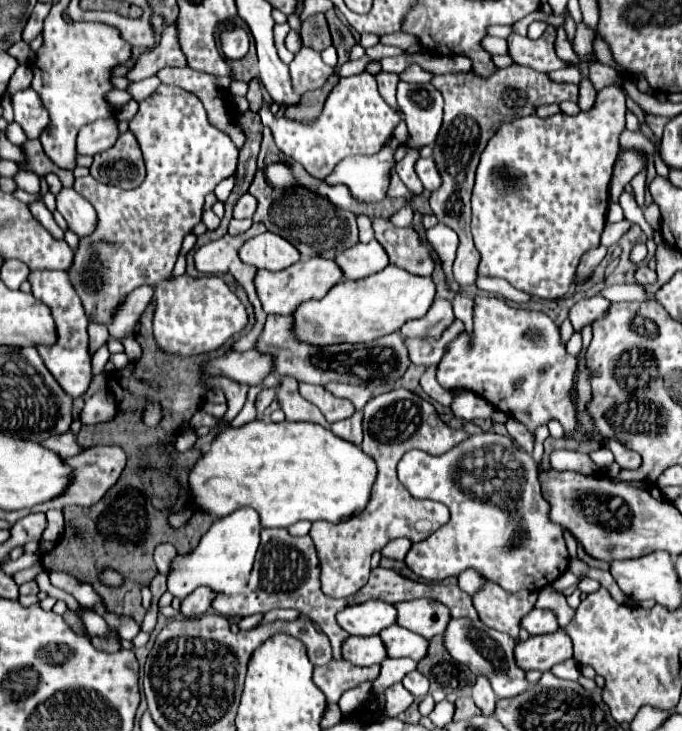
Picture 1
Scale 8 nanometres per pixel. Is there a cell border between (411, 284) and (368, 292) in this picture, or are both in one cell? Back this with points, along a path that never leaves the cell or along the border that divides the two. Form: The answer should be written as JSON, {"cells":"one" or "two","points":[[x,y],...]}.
{"cells":"one","points":[[390,296]]}

